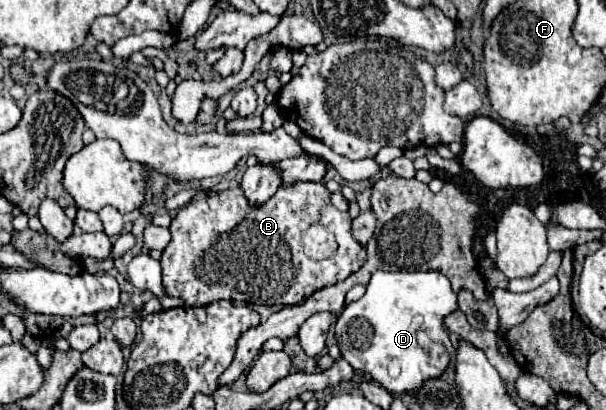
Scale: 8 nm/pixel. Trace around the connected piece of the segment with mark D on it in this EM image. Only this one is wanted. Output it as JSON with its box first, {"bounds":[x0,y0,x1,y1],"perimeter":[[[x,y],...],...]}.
{"bounds":[336,270,458,394],"perimeter":[[[378,270],[370,278],[366,294],[344,306],[336,322],[336,340],[348,364],[374,378],[390,394],[410,394],[430,378],[442,376],[450,362],[454,346],[444,328],[444,318],[458,310],[456,292],[440,270]]]}

